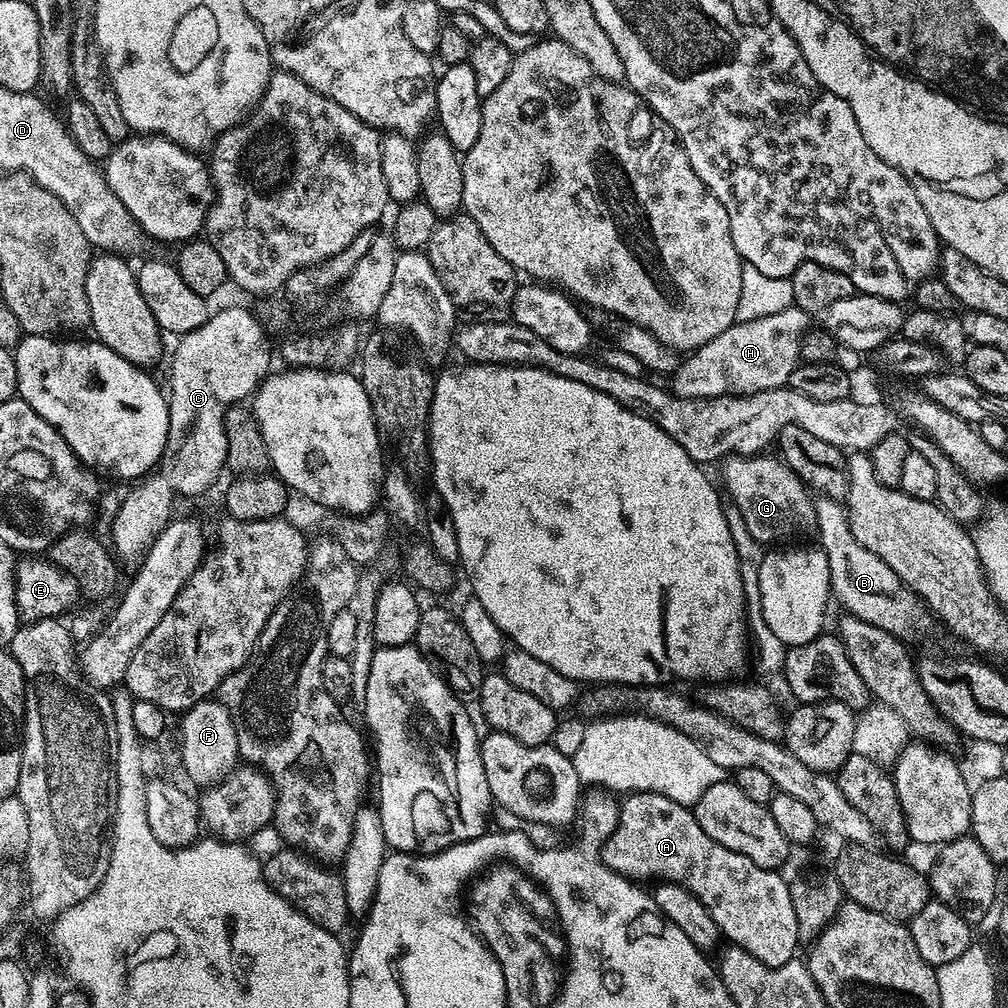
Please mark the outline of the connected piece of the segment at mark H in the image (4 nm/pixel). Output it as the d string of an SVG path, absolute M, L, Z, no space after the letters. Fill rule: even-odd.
M798 307L778 310L778 314L770 314L761 320L744 320L731 324L718 338L706 342L685 355L676 371L670 377L671 391L682 398L699 400L706 396L749 396L755 392L765 392L771 388L783 388L788 383L790 374L801 363L801 340L810 328L809 313Z

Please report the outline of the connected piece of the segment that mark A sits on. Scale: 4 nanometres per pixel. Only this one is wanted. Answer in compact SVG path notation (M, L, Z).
M633 792L623 797L620 804L620 817L618 818L618 826L610 834L610 838L603 841L599 859L602 861L603 867L614 870L620 876L629 878L640 878L636 876L660 876L661 881L670 884L681 884L684 888L689 888L702 902L702 906L706 906L706 910L710 914L710 918L714 918L714 922L718 926L721 937L731 942L735 947L741 948L749 952L754 958L758 958L758 962L762 962L771 968L782 966L786 962L790 962L797 955L796 944L801 943L798 934L798 918L794 918L794 902L790 902L790 890L788 889L789 881L783 880L779 875L779 871L771 868L763 868L762 866L754 866L754 862L750 862L750 858L746 858L742 854L738 854L734 850L726 850L726 846L722 846L718 842L714 842L714 838L710 838L702 830L702 826L698 826L696 821L696 813L689 805L679 804L670 798L666 798L657 792Z

